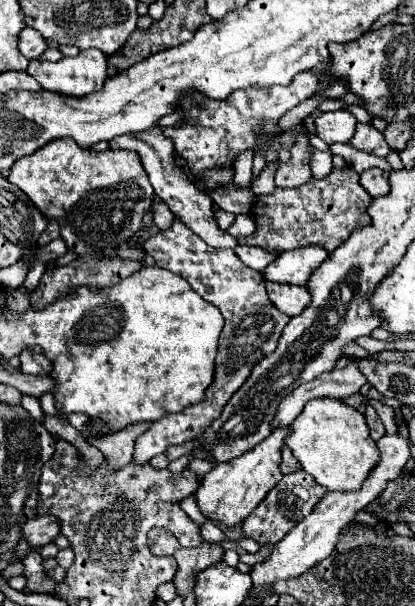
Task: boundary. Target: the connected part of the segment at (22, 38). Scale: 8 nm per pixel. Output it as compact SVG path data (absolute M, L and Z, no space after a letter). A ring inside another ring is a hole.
M24 28L24 30L20 32L20 36L18 36L18 50L20 50L28 60L40 58L46 48L48 48L48 46L46 46L46 42L44 42L44 38L42 38L40 32L36 32L36 30L32 30L32 28Z

